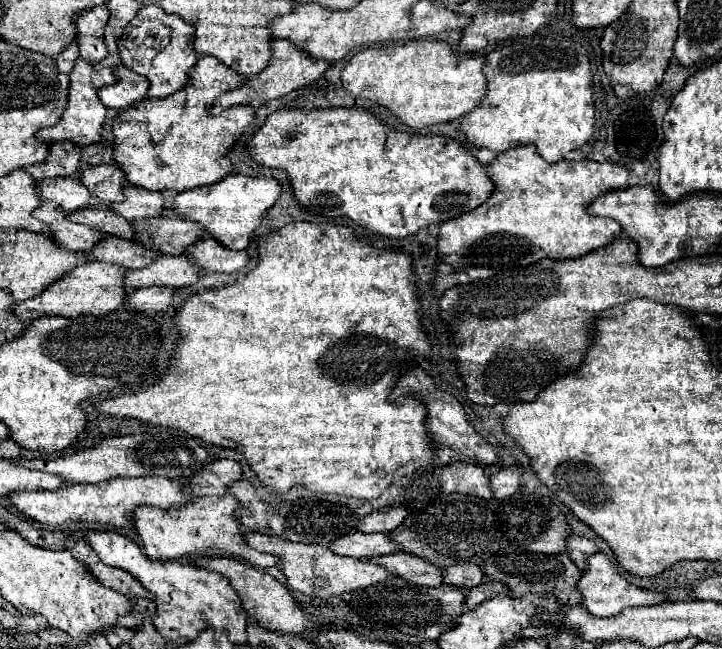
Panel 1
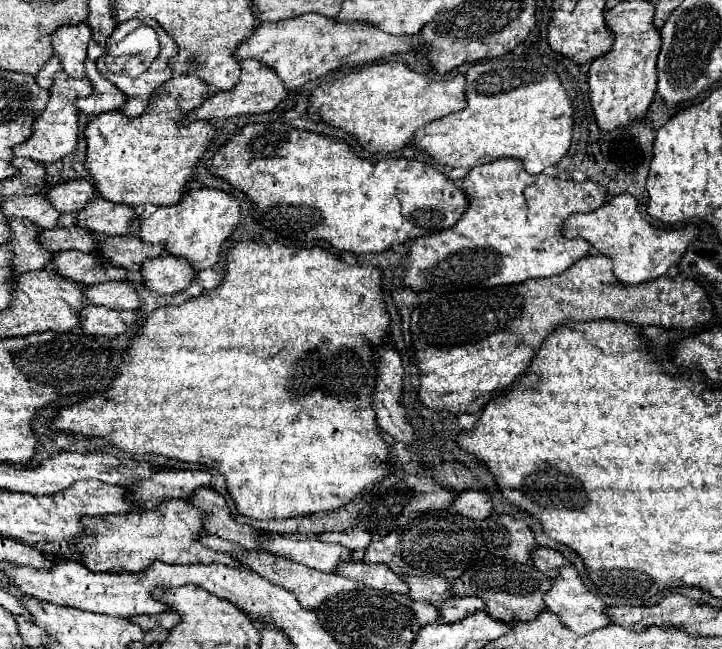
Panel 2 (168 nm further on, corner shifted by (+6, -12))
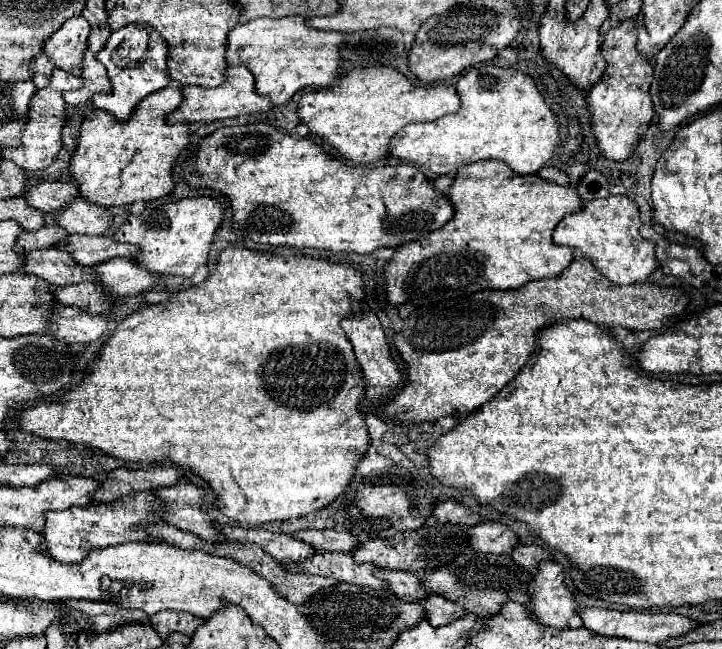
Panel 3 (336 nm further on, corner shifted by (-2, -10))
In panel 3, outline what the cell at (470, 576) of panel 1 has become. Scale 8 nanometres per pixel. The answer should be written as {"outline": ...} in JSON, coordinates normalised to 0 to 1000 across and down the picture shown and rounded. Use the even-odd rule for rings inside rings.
{"outline":[[[519,878],[519,888],[533,894],[542,912],[558,928],[580,928],[591,918],[589,906],[583,906],[583,891],[572,881],[547,881],[547,878]]]}

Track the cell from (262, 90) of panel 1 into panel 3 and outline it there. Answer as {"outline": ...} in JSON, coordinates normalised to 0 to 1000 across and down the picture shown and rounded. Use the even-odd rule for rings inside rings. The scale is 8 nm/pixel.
{"outline":[[[317,102],[312,111],[312,126],[301,136],[278,136],[278,133],[251,133],[253,157],[245,169],[229,179],[229,188],[248,191],[248,188],[298,188],[309,182],[325,182],[334,176],[353,176],[370,173],[375,166],[373,151],[361,151],[350,145],[350,114],[339,108],[339,102]]]}

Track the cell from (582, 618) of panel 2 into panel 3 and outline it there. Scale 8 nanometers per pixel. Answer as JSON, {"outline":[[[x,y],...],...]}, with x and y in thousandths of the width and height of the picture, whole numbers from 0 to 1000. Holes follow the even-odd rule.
{"outline":[[[749,866],[744,884],[730,903],[733,931],[730,940],[738,952],[763,968],[805,968],[799,952],[799,928],[783,906],[780,872],[774,866]]]}

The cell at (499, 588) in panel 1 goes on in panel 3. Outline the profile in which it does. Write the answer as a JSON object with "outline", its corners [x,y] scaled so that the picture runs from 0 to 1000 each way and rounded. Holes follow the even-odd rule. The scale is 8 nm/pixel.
{"outline":[[[594,915],[591,921],[586,921],[580,928],[589,940],[589,955],[594,955],[597,965],[616,965],[639,949],[644,949],[647,943],[639,940],[639,934],[622,928],[619,921],[611,921],[608,915]]]}

